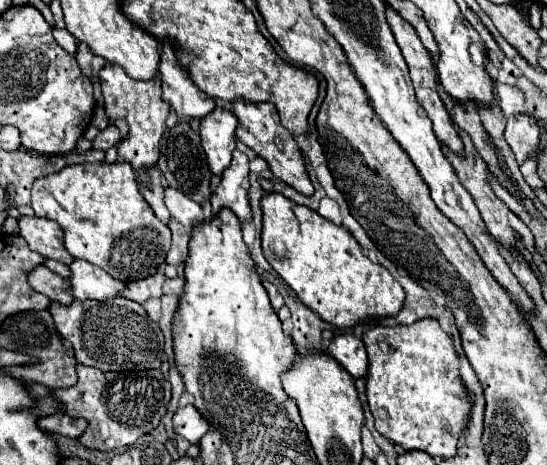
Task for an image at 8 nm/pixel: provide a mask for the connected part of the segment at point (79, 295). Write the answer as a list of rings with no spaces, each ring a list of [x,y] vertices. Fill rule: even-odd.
[[[74,259],[70,269],[72,269],[70,283],[72,283],[74,299],[106,301],[106,299],[118,297],[120,291],[126,289],[126,283],[114,279],[104,269],[92,263],[86,263],[82,259]]]

